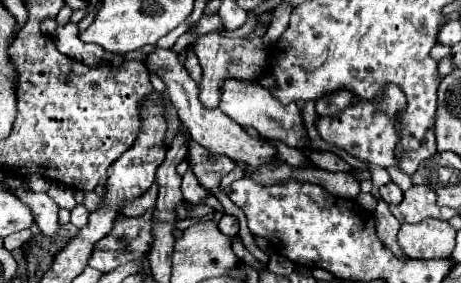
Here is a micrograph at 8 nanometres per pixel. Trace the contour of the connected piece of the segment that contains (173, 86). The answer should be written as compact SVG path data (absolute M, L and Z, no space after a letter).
M157 47L151 55L145 57L145 67L147 67L149 73L157 75L165 83L167 97L171 99L173 107L177 109L179 119L189 129L191 139L197 141L201 147L205 147L211 153L227 155L233 161L245 161L249 165L261 165L261 161L275 159L275 149L267 141L259 141L259 139L249 137L249 133L241 125L237 125L233 119L229 119L221 109L207 109L199 101L199 87L189 77L185 67L177 61L177 55L171 49L159 49Z

